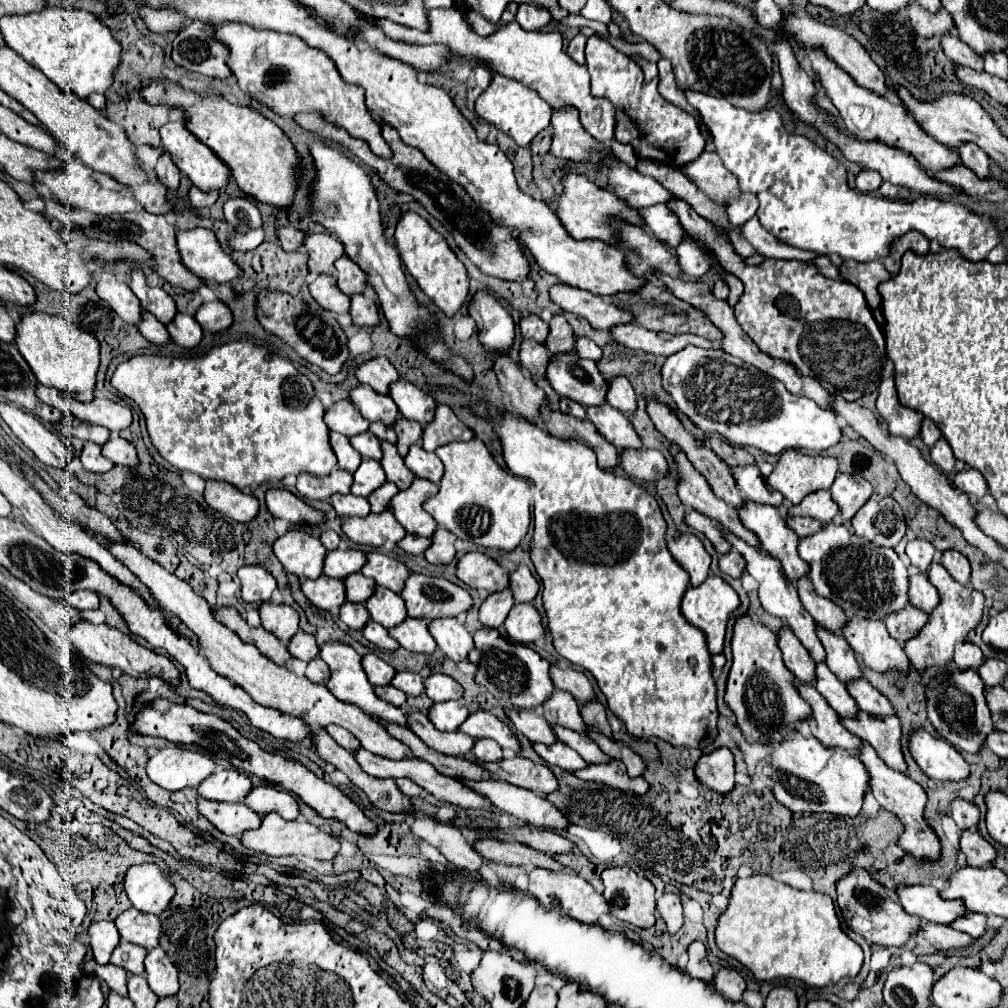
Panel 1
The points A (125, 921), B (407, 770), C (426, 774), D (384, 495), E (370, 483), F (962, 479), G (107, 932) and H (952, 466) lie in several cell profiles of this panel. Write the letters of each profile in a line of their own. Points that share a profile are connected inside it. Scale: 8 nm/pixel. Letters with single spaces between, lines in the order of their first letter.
A
B C
D
E
F
G
H

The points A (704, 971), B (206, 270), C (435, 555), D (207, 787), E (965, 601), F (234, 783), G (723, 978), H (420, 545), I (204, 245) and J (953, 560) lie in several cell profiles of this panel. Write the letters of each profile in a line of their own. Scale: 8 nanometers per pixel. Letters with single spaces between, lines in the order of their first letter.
A
B I
C
D F
E
G
H
J

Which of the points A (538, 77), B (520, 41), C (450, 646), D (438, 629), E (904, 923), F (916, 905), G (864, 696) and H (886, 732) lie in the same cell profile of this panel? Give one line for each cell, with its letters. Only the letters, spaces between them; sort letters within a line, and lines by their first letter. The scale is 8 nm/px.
A B
C D
E
F
G
H

